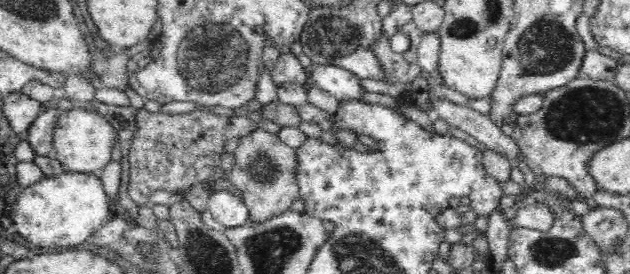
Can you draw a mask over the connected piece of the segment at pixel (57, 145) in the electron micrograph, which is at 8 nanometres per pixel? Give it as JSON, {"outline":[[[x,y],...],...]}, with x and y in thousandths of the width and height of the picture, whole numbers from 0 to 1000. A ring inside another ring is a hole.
{"outline":[[[138,387],[95,401],[86,474],[84,566],[110,628],[157,639],[176,588],[183,522],[189,522],[189,489],[183,460],[163,427],[163,416]]]}

